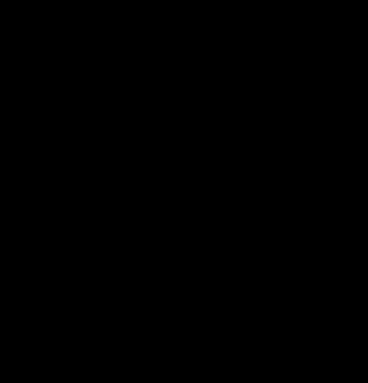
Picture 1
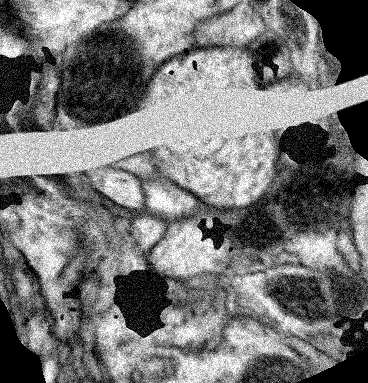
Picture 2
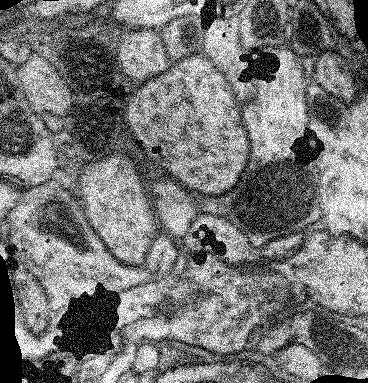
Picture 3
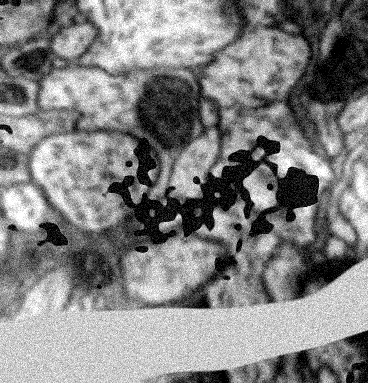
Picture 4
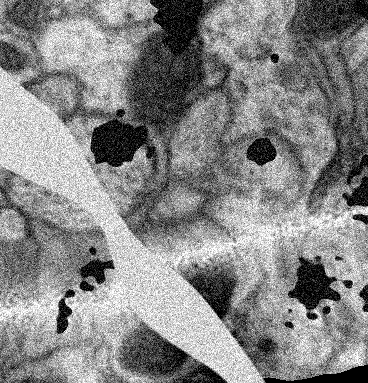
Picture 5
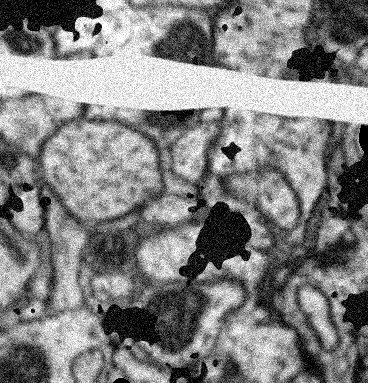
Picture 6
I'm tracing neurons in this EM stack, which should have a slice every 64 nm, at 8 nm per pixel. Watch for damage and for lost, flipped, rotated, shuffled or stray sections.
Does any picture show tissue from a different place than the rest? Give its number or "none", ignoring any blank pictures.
none

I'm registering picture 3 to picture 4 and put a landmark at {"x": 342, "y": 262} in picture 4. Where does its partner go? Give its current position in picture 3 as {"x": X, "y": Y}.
{"x": 138, "y": 362}

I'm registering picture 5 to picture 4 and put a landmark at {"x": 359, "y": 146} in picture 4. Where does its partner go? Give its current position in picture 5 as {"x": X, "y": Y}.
{"x": 363, "y": 98}

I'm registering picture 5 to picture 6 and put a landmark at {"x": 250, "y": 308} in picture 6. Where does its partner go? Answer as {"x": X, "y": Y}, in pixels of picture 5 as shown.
{"x": 274, "y": 286}

